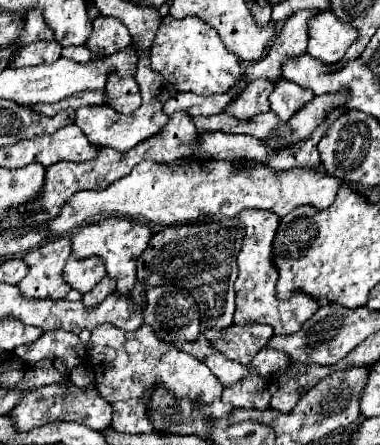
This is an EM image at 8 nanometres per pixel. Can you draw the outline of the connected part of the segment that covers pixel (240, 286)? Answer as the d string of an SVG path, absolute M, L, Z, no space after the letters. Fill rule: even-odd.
M247 209L241 211L237 217L245 227L245 239L241 253L237 257L239 263L239 277L235 281L237 291L237 309L235 309L235 323L249 325L249 323L265 323L271 325L275 335L293 335L301 329L301 325L319 309L315 299L307 299L305 295L295 295L287 303L279 303L275 299L275 267L271 267L271 243L275 231L279 227L279 217L271 211Z

